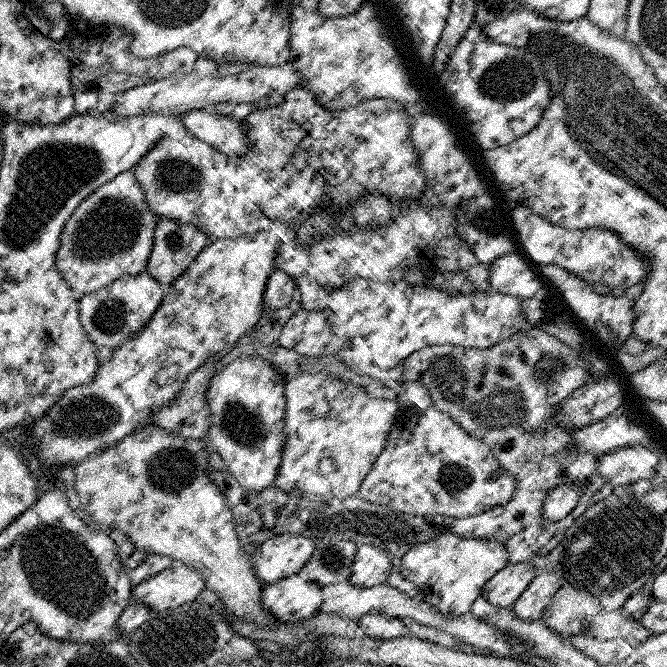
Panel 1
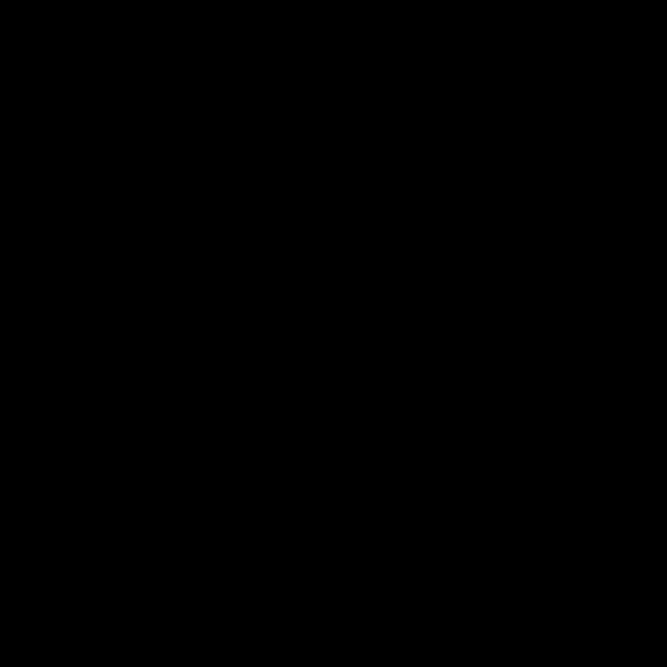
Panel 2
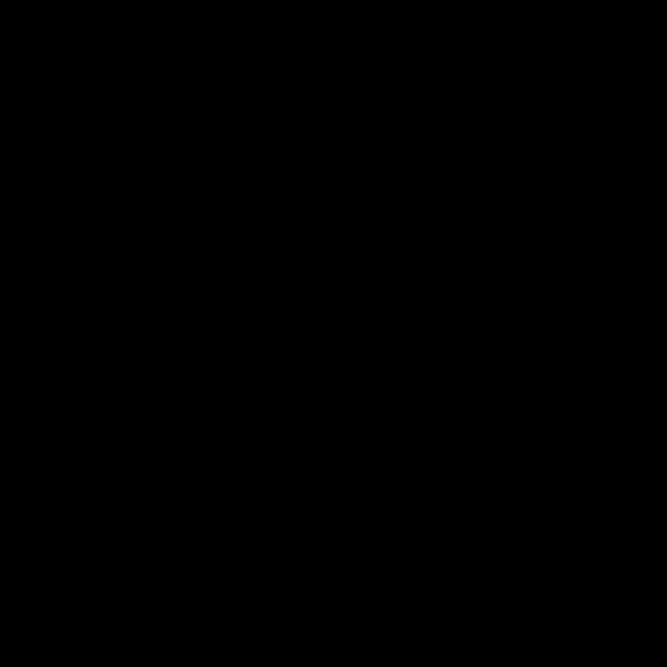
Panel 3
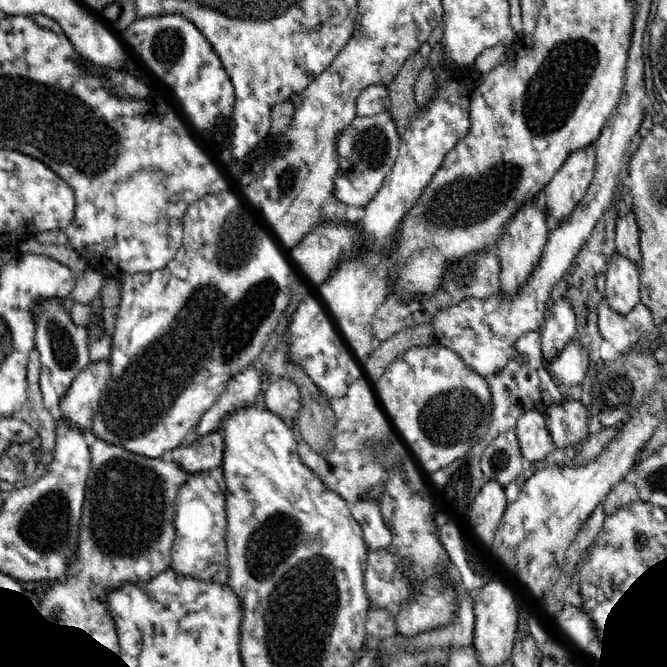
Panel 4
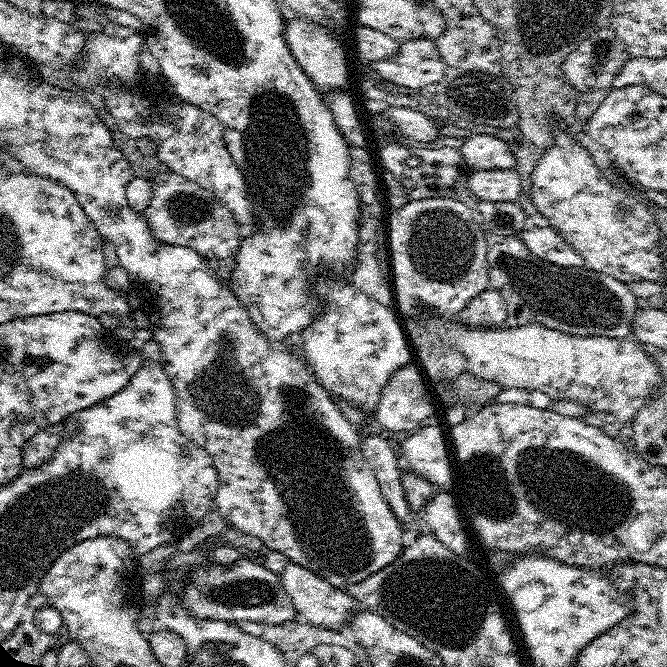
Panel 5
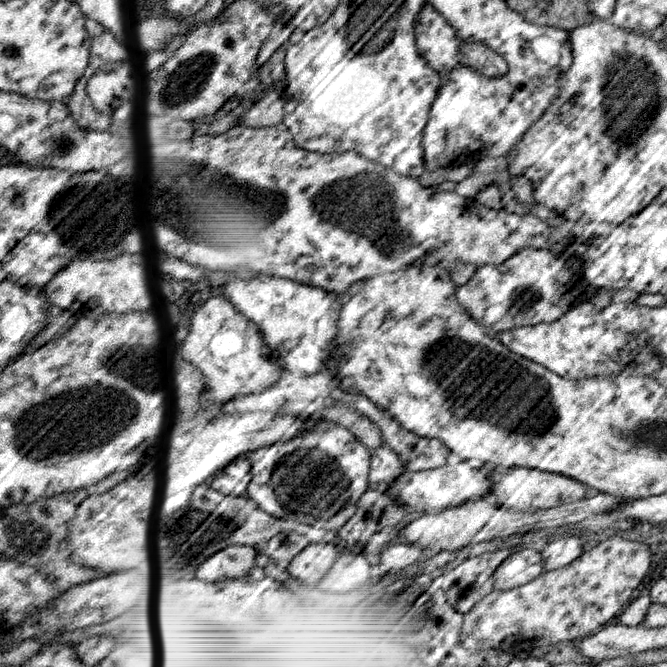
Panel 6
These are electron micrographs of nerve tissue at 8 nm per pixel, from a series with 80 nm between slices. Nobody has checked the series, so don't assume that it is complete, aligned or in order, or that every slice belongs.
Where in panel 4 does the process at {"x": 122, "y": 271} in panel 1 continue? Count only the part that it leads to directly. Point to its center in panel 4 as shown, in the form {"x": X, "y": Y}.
{"x": 127, "y": 534}

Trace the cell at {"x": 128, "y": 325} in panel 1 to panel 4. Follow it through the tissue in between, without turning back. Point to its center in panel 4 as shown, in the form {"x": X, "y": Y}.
{"x": 199, "y": 545}

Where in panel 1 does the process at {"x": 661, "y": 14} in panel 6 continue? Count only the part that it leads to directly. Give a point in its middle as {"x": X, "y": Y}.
{"x": 610, "y": 7}

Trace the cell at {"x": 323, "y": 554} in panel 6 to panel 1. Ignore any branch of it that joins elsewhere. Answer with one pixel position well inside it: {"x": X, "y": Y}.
{"x": 373, "y": 567}

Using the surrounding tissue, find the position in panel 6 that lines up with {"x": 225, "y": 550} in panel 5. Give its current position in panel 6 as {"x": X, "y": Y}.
{"x": 233, "y": 100}

